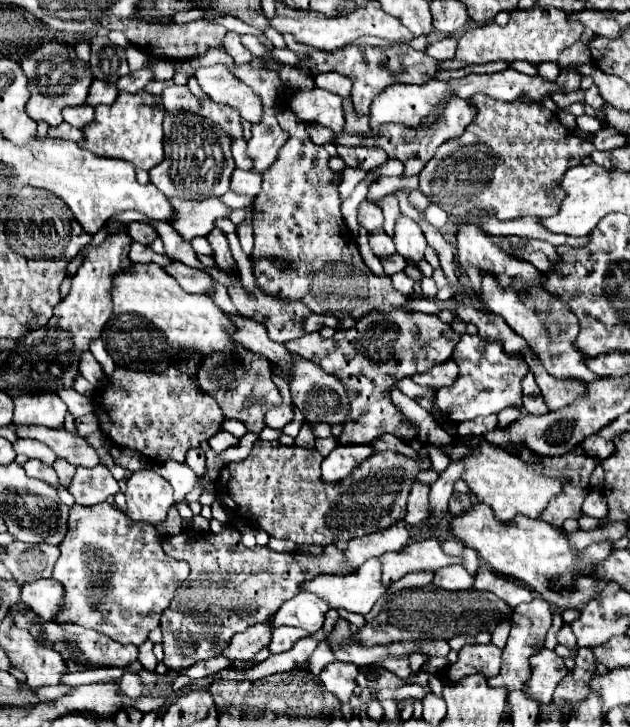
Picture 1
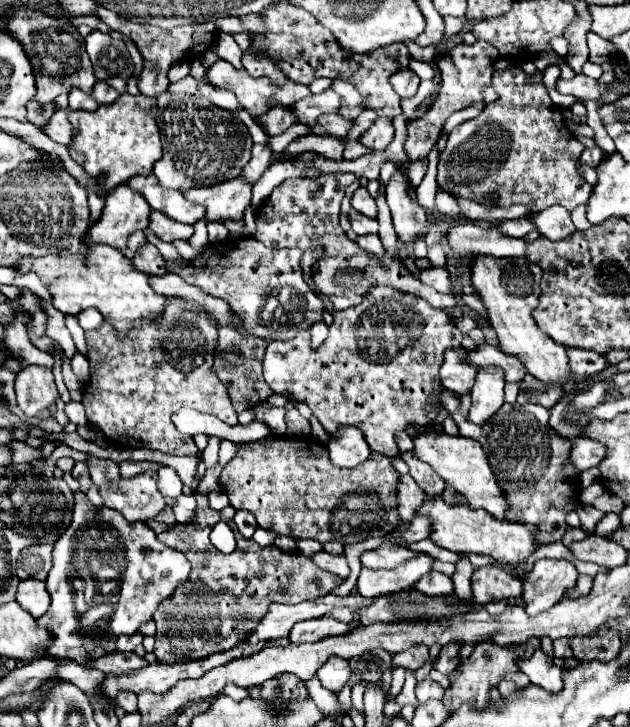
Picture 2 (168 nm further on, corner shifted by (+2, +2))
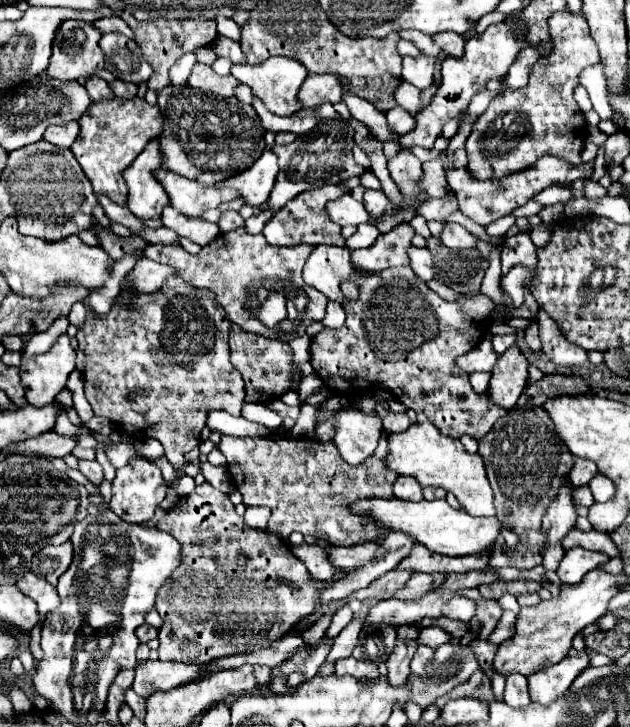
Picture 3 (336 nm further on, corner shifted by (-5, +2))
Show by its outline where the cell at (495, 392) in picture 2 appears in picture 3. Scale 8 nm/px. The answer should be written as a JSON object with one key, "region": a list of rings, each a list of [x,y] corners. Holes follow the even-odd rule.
{"region":[[[511,346],[499,356],[493,368],[493,378],[489,382],[491,400],[503,408],[513,408],[527,386],[527,376],[529,362],[525,354],[519,350],[519,346]]]}

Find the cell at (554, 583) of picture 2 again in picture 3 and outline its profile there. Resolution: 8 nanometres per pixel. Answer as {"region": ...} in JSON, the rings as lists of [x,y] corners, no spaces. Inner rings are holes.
{"region":[[[571,548],[565,552],[565,558],[559,564],[559,578],[561,582],[571,582],[571,584],[579,584],[579,580],[589,572],[595,570],[603,564],[607,564],[611,558],[603,552],[591,552],[585,548]]]}

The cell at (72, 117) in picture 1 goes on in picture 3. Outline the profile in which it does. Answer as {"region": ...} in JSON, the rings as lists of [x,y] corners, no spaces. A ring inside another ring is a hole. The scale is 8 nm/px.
{"region":[[[91,76],[85,86],[87,86],[87,92],[89,92],[89,96],[91,96],[93,102],[115,96],[113,90],[111,90],[111,86],[109,86],[109,82],[105,82],[105,80],[99,78],[99,76]]]}

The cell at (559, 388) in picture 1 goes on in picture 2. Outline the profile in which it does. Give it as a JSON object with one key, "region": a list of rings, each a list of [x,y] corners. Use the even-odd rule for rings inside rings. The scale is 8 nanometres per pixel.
{"region":[[[484,254],[472,256],[470,282],[488,310],[488,322],[496,330],[502,352],[524,358],[528,372],[544,384],[556,384],[568,388],[572,372],[568,366],[568,354],[562,344],[556,344],[550,336],[540,332],[532,312],[540,298],[540,266],[526,258],[492,258]]]}

